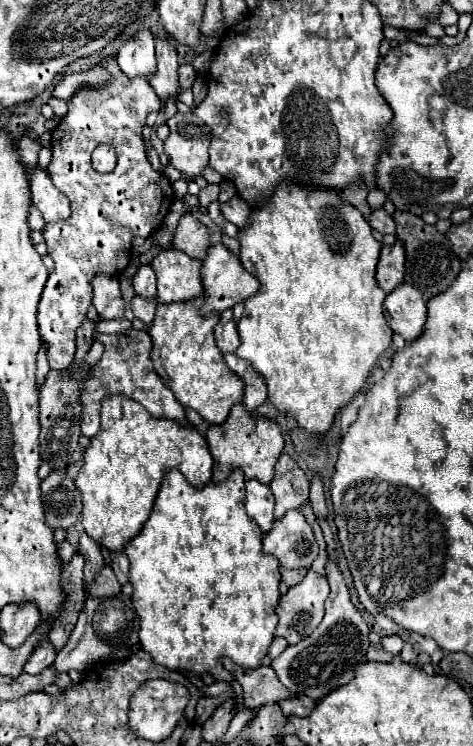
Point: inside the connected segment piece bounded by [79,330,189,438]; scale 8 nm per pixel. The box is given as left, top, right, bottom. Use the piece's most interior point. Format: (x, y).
(125, 368)

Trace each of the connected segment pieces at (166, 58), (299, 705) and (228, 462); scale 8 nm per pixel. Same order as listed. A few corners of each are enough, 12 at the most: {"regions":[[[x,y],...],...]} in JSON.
{"regions":[[[155,40],[157,68],[151,86],[165,102],[179,92],[177,48]],[[295,696],[281,702],[285,716],[307,716],[313,700],[307,696]],[[235,404],[207,430],[213,484],[233,468],[269,484],[281,428]]]}

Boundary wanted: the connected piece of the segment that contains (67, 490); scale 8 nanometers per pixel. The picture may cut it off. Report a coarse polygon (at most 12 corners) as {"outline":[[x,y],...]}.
{"outline":[[65,470],[41,482],[51,530],[71,528],[81,514],[81,494]]}

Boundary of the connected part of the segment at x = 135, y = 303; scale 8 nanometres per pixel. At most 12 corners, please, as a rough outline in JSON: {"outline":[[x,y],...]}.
{"outline":[[141,296],[131,300],[131,310],[145,326],[151,326],[157,302]]}

